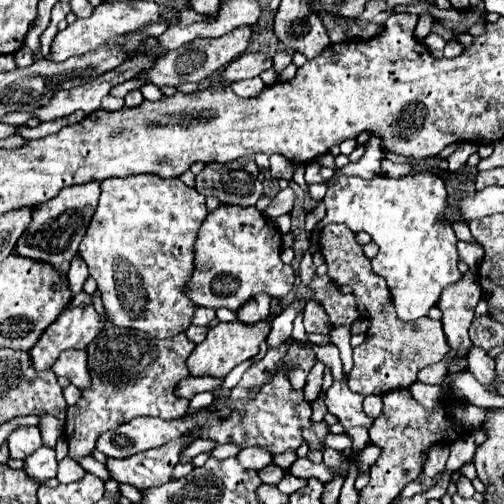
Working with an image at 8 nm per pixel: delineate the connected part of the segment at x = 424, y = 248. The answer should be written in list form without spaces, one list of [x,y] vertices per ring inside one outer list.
[[[421,170],[401,178],[375,176],[371,180],[341,176],[327,188],[323,198],[327,206],[325,218],[315,226],[323,230],[329,222],[341,222],[353,232],[371,234],[379,246],[379,254],[371,260],[373,270],[385,278],[397,316],[405,322],[427,316],[427,312],[439,302],[443,288],[455,284],[463,274],[457,268],[457,236],[451,222],[445,216],[447,208],[445,182],[433,172]]]

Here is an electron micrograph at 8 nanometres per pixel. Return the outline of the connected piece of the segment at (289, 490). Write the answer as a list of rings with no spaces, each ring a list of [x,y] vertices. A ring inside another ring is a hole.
[[[285,474],[285,478],[283,478],[283,480],[277,484],[277,488],[279,488],[283,494],[287,494],[287,496],[289,496],[289,494],[293,494],[295,490],[303,488],[303,486],[305,486],[305,480],[301,480],[301,478],[295,478],[295,476],[291,478],[289,474]]]

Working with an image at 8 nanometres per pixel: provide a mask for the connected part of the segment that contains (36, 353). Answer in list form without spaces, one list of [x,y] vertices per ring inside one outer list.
[[[79,306],[73,310],[63,310],[63,314],[47,326],[47,330],[41,334],[41,338],[35,342],[35,346],[29,350],[31,354],[31,362],[35,366],[35,370],[51,370],[55,364],[55,358],[61,356],[61,352],[73,348],[73,350],[81,350],[87,348],[87,344],[99,334],[101,324],[99,324],[99,316],[95,312],[93,306]]]

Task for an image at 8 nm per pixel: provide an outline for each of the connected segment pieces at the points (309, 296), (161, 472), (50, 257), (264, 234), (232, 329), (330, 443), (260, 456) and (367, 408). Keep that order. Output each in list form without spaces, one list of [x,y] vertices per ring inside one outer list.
[[[315,276],[309,286],[299,284],[295,299],[305,300],[306,303],[310,300],[318,301],[329,314],[333,327],[353,324],[359,318],[353,294],[341,294],[329,276]]]
[[[173,440],[163,448],[139,452],[135,456],[123,460],[109,460],[107,468],[111,478],[121,484],[131,484],[139,490],[147,490],[153,486],[161,486],[171,480],[173,468],[179,462],[179,454],[185,448],[185,442]]]
[[[93,180],[91,184],[79,184],[79,188],[63,188],[63,192],[55,196],[55,200],[49,200],[47,204],[39,204],[35,208],[33,222],[17,242],[17,252],[31,260],[47,262],[65,276],[69,272],[73,256],[77,254],[79,242],[87,232],[91,214],[95,214],[99,192],[101,192],[101,182]]]
[[[221,206],[209,212],[195,242],[195,272],[187,294],[197,306],[239,310],[259,292],[271,298],[287,296],[295,286],[295,270],[281,262],[281,232],[257,208]]]
[[[239,320],[235,322],[219,322],[207,332],[207,338],[195,346],[191,356],[187,358],[187,368],[191,376],[227,376],[237,364],[243,360],[253,358],[259,352],[259,344],[267,338],[271,326],[267,320],[257,322],[257,324],[241,324]]]
[[[329,433],[325,439],[325,448],[333,448],[336,450],[344,450],[352,448],[352,439],[346,434]]]
[[[243,448],[239,454],[237,454],[237,460],[239,464],[243,464],[243,468],[249,468],[249,470],[259,470],[259,468],[265,468],[267,464],[271,464],[273,456],[263,450],[263,448]]]
[[[365,396],[365,400],[363,400],[363,412],[367,416],[371,416],[371,418],[379,416],[381,408],[383,408],[383,402],[381,402],[379,396]]]

